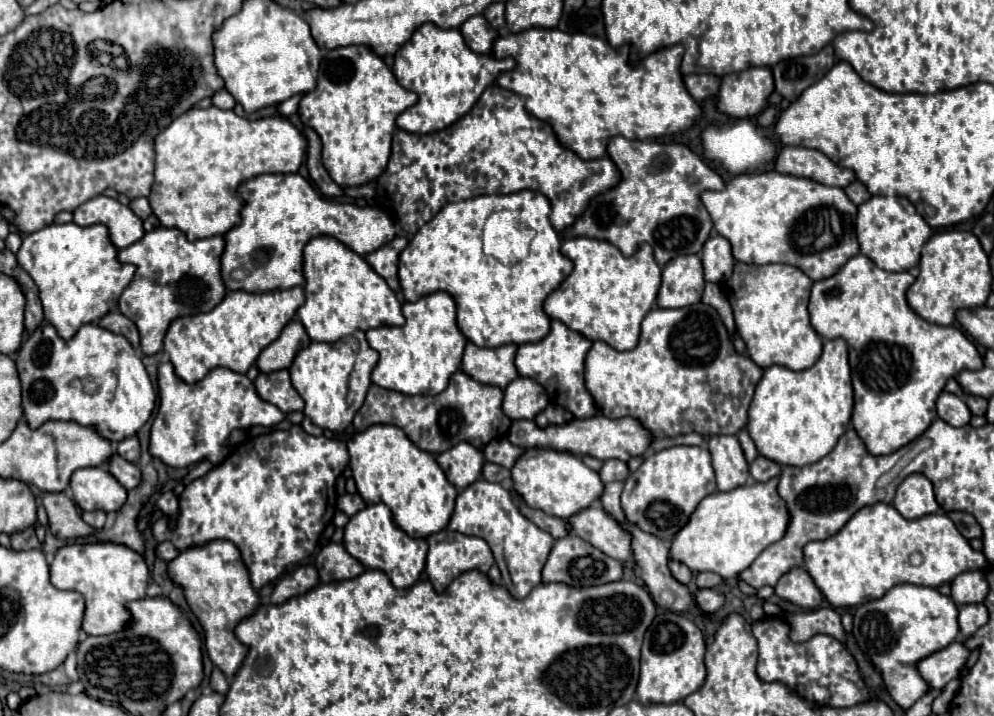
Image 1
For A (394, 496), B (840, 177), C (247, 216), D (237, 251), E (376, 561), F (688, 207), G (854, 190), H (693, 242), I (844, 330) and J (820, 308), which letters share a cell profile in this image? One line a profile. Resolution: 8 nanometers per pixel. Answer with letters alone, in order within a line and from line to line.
A
B
C D
E
F H
G
I J

